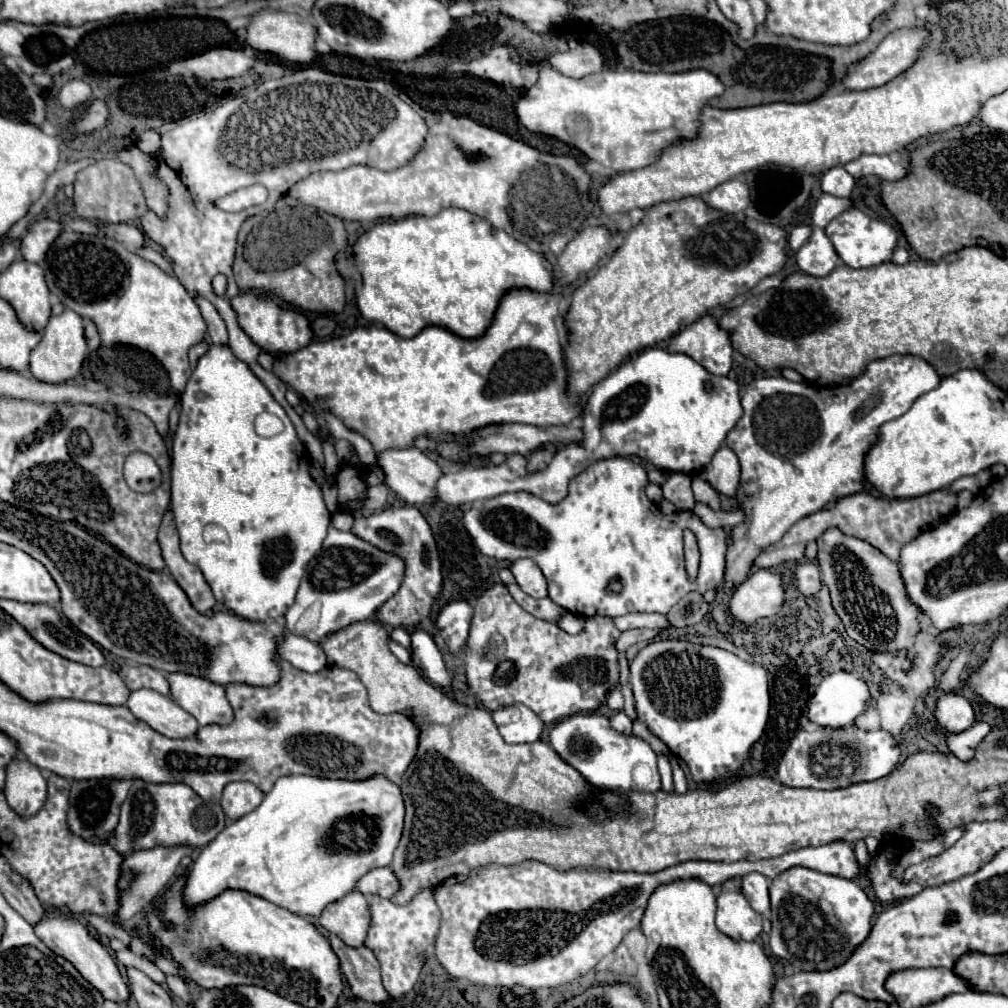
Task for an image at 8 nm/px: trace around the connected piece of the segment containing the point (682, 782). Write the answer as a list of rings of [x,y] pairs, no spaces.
[[[669,755],[669,759],[671,759],[671,765],[673,765],[675,791],[677,791],[677,793],[685,793],[685,791],[687,791],[687,779],[685,779],[685,773],[683,773],[683,769],[681,769],[681,767],[679,767],[679,763],[677,763],[677,757]]]

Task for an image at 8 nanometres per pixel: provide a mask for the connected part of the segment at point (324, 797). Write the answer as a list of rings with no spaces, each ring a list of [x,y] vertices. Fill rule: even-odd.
[[[311,775],[281,777],[257,809],[227,825],[199,851],[187,871],[181,899],[187,909],[195,909],[225,889],[241,889],[291,913],[319,917],[329,903],[351,893],[369,869],[391,865],[403,831],[403,815],[401,791],[383,775],[367,781],[319,779]],[[349,815],[365,815],[375,821],[371,851],[349,851],[329,839],[333,825]]]

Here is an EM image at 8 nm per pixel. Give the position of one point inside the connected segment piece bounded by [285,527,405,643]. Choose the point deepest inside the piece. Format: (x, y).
(348, 580)

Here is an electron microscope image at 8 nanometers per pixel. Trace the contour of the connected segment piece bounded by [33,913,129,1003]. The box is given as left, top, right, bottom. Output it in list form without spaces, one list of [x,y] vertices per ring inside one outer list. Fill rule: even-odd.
[[[45,913],[35,925],[35,935],[51,949],[55,951],[57,955],[65,957],[67,961],[71,961],[75,965],[75,969],[95,987],[101,991],[101,995],[105,999],[111,999],[111,1001],[121,1001],[125,1003],[127,997],[129,997],[129,989],[117,969],[117,963],[115,959],[109,955],[107,947],[101,945],[89,931],[85,925],[81,925],[77,919],[71,919],[67,915],[57,915],[57,913]]]

